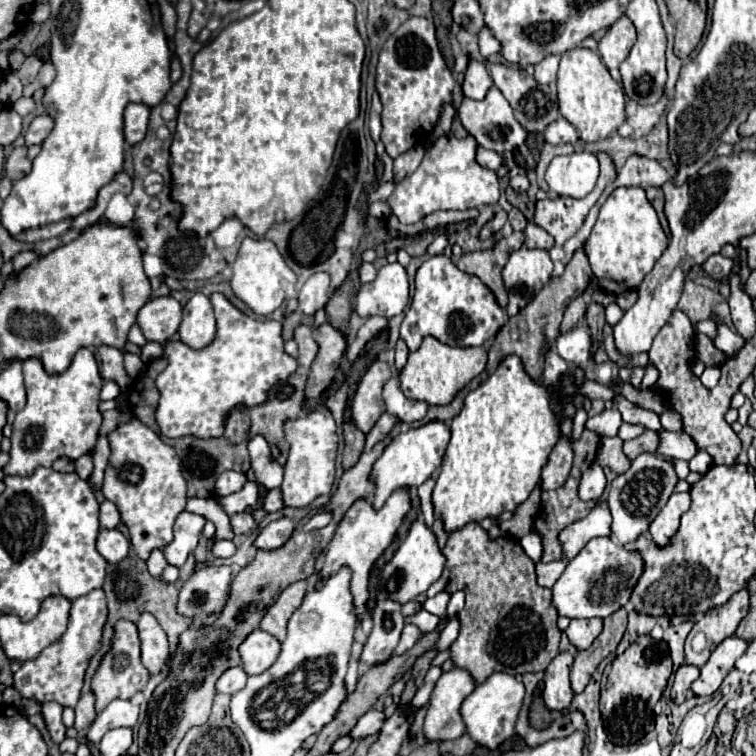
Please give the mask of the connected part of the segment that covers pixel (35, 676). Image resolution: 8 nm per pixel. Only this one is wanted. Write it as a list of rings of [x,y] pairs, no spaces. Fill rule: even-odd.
[[[91,590],[79,596],[69,612],[67,632],[59,642],[51,644],[41,652],[39,658],[23,662],[13,676],[13,686],[23,698],[35,698],[37,702],[59,702],[63,708],[73,708],[81,696],[85,684],[85,672],[91,658],[101,650],[103,626],[107,622],[107,602],[103,590]]]

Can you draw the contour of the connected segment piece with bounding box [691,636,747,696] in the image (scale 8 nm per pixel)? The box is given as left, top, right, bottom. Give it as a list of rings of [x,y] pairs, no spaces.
[[[739,636],[725,638],[711,654],[705,666],[701,666],[701,676],[691,684],[695,696],[711,696],[717,692],[725,676],[731,672],[735,660],[745,652],[747,642]]]

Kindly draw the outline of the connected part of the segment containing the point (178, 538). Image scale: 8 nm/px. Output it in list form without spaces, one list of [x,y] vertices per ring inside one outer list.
[[[181,512],[175,520],[175,540],[163,550],[165,558],[173,566],[183,566],[187,556],[197,548],[201,530],[203,530],[205,518],[191,514],[191,512]]]

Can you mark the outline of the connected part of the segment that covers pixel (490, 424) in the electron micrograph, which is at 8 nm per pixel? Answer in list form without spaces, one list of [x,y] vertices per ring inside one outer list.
[[[517,356],[505,358],[497,372],[489,376],[477,390],[469,392],[463,410],[451,422],[451,442],[447,446],[445,460],[433,490],[435,516],[443,520],[445,532],[461,530],[469,522],[481,522],[483,518],[497,518],[503,510],[515,510],[527,500],[531,490],[541,478],[541,468],[547,462],[551,448],[559,438],[557,416],[549,408],[549,390],[543,384],[535,384],[521,366]]]

